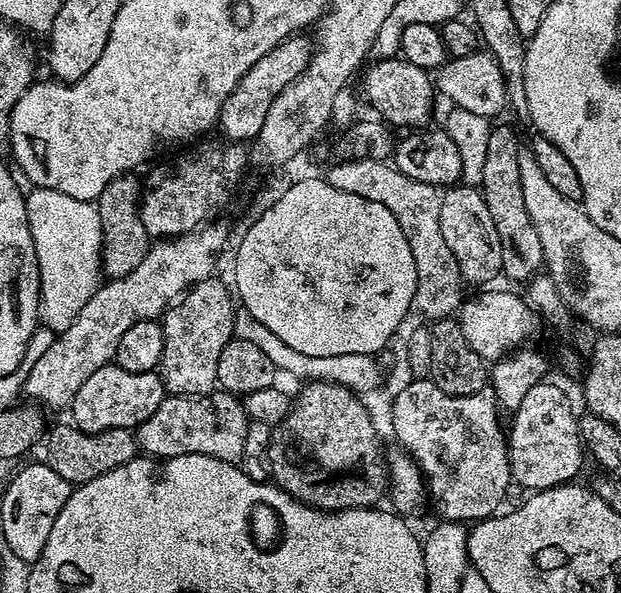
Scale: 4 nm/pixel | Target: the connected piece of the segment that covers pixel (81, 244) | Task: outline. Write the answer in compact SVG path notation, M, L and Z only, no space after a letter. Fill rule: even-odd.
M33 187L25 195L26 218L34 238L40 271L40 319L43 327L57 334L66 331L82 306L90 302L102 283L100 251L102 250L102 218L91 200L70 198L58 190Z

